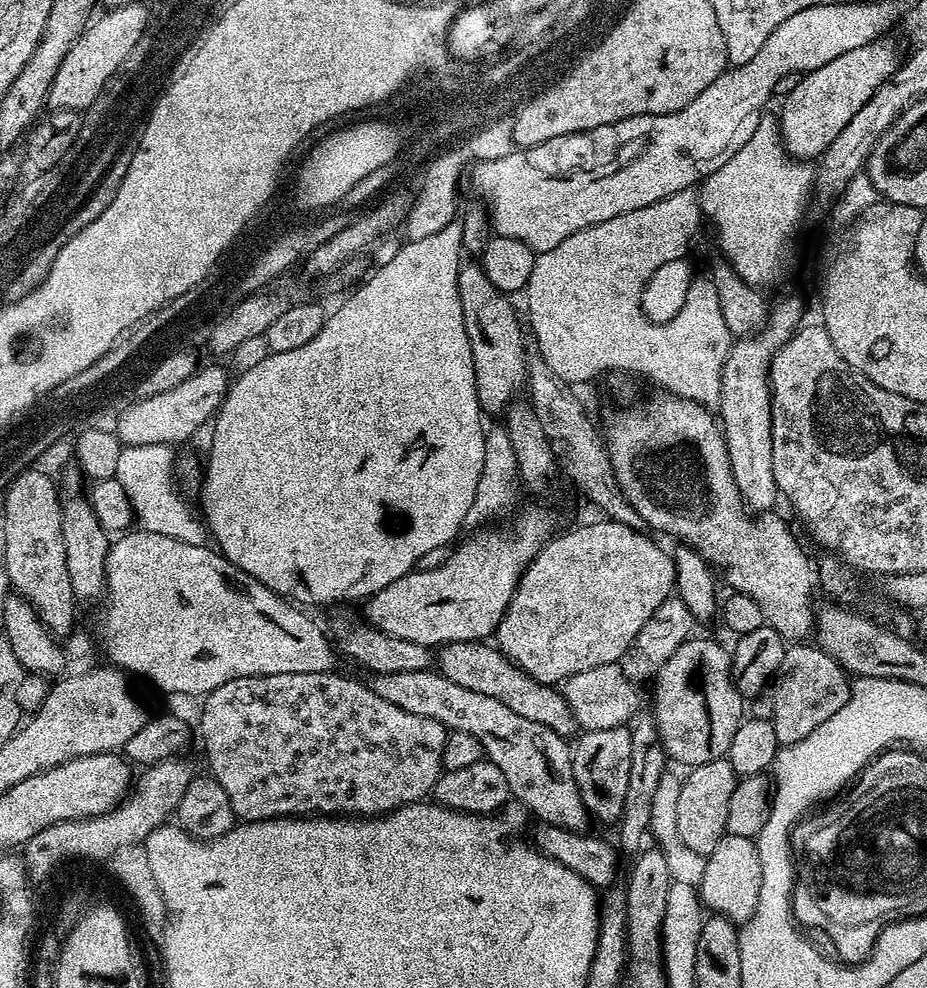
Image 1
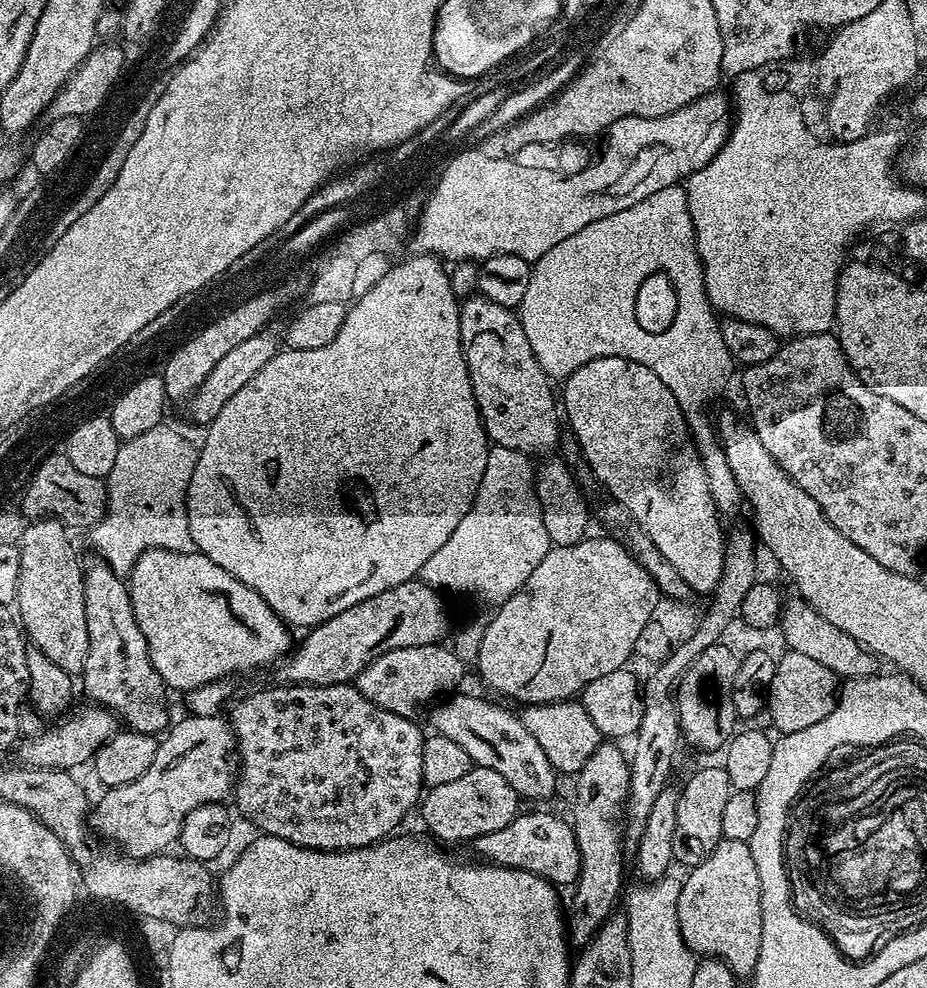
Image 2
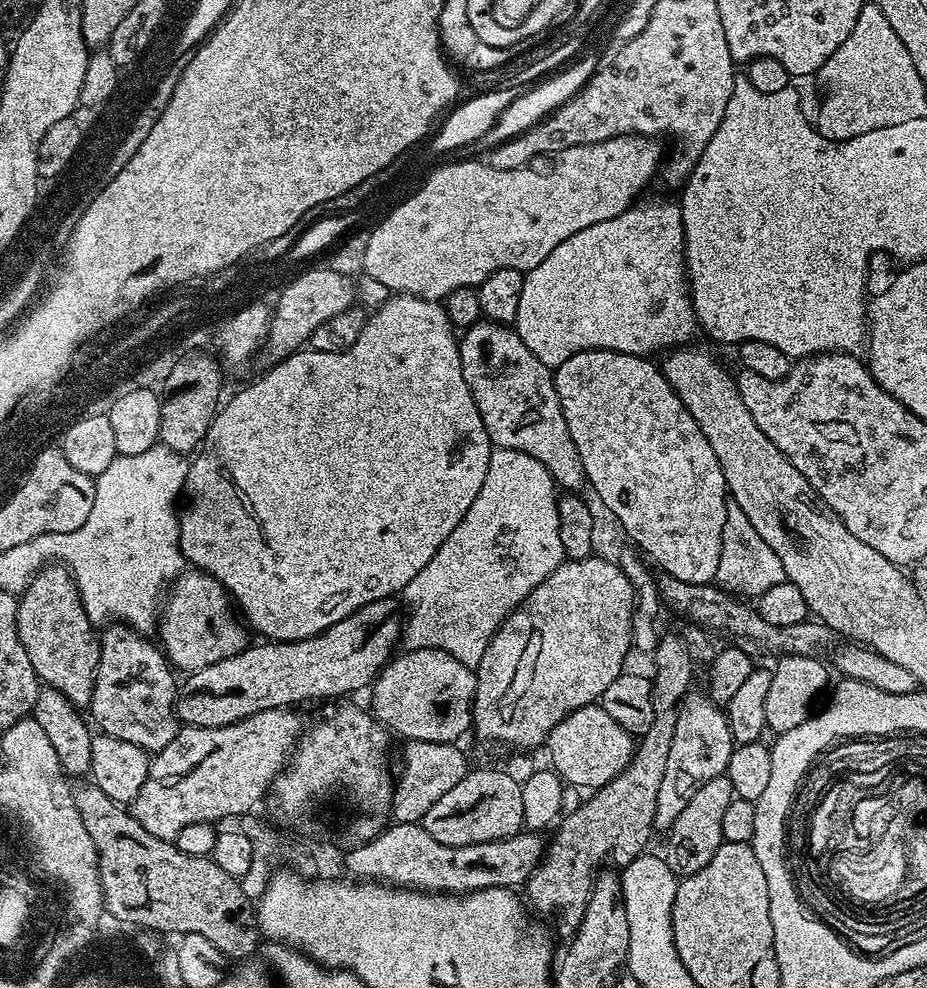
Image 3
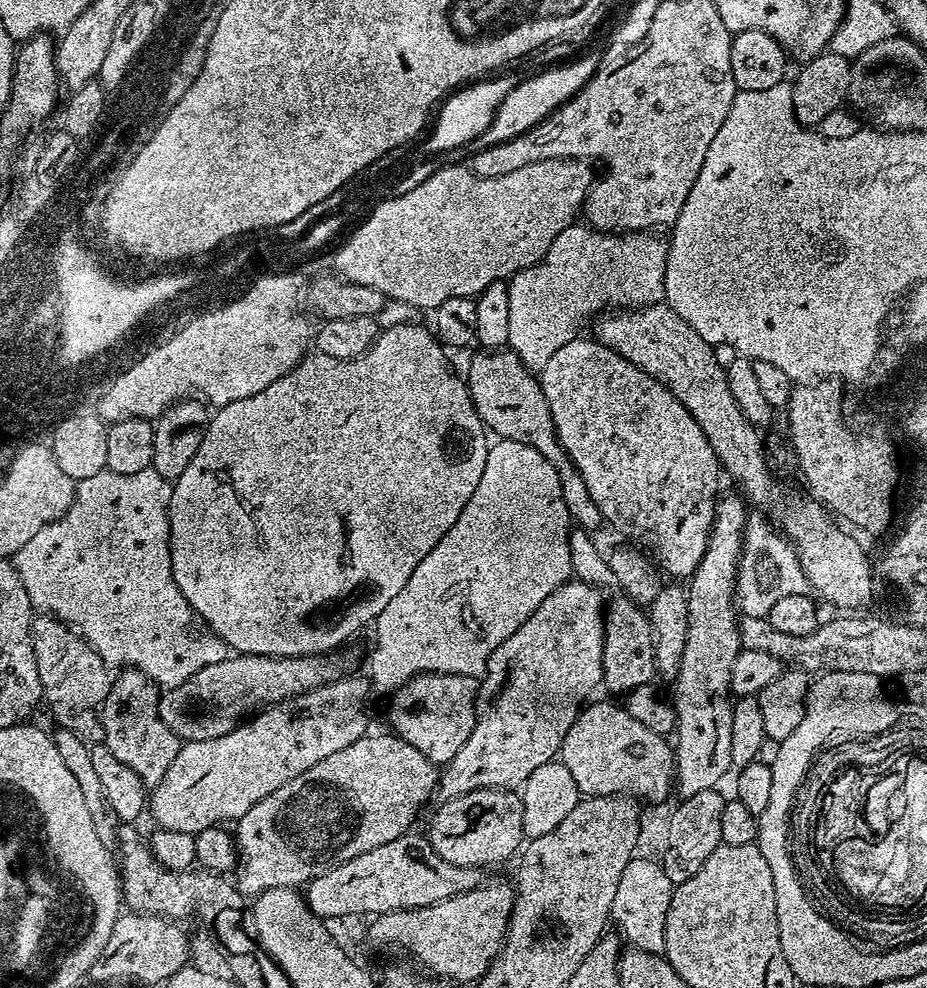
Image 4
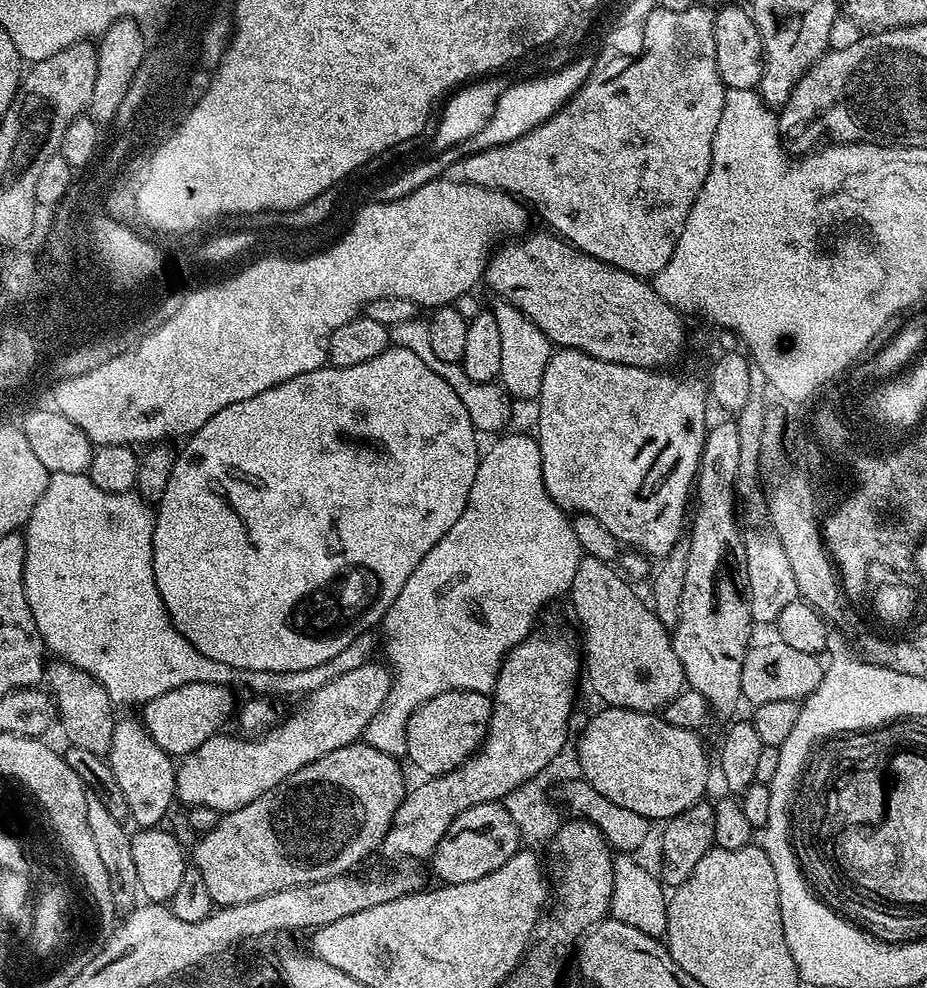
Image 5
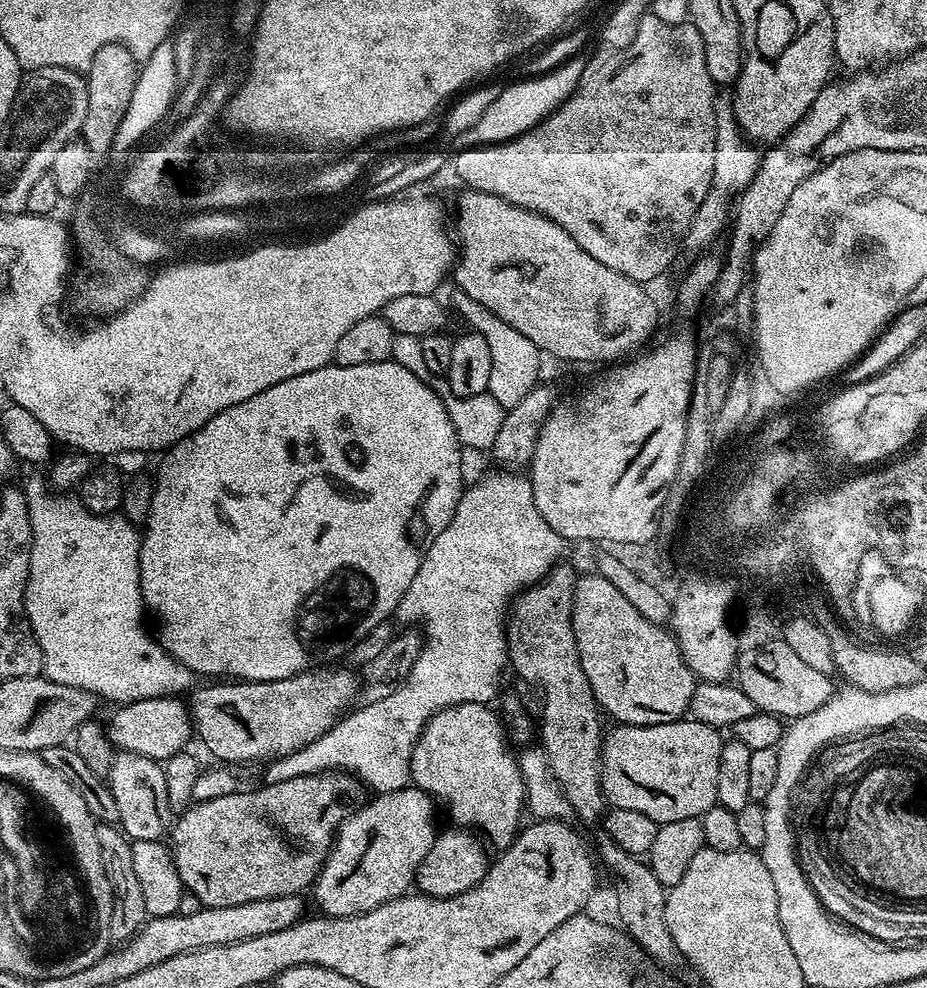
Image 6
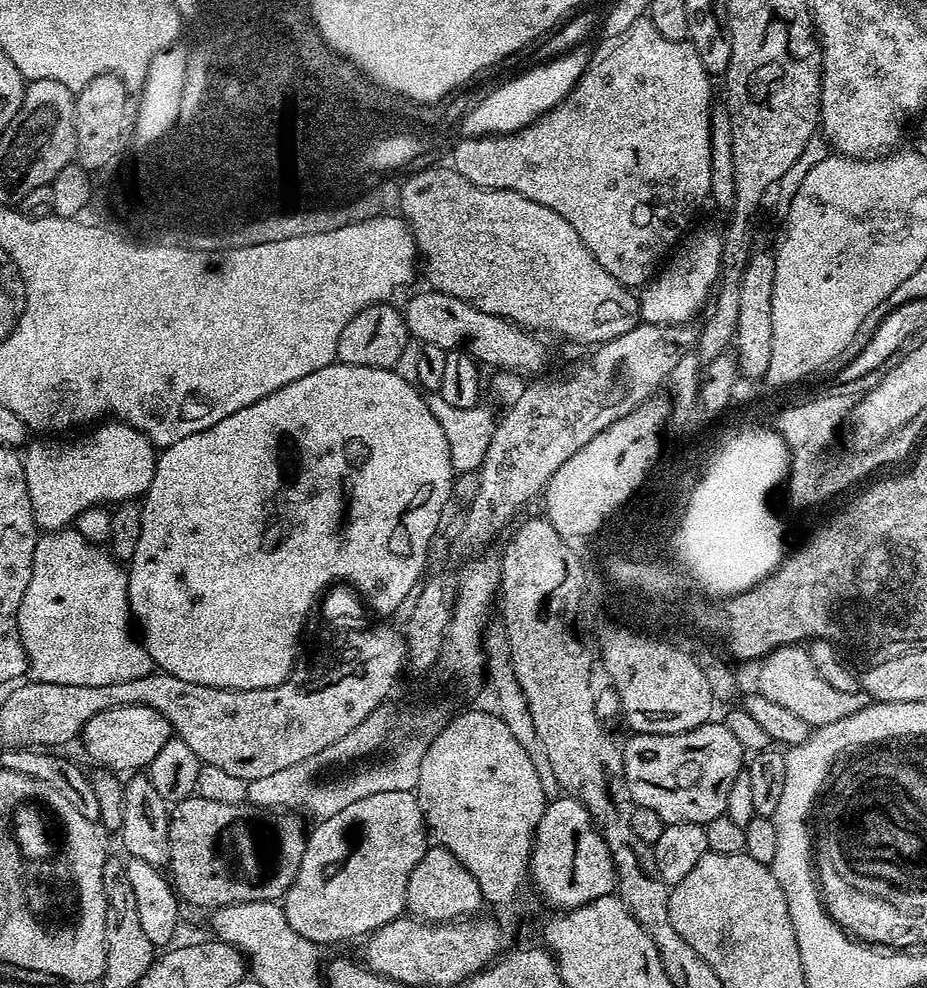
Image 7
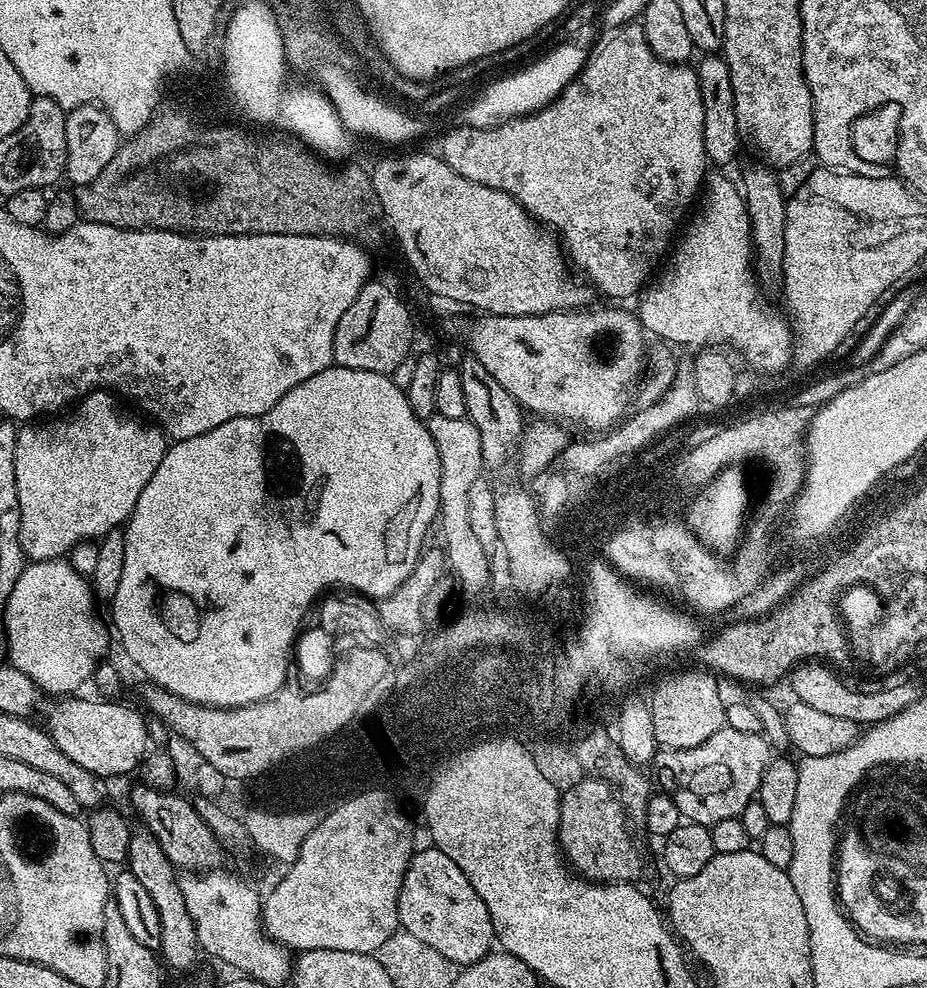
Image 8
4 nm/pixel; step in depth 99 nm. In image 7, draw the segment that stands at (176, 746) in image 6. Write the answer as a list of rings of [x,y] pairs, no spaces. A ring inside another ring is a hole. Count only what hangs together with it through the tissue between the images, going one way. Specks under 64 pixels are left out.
[[[118,706],[118,710],[102,710],[86,722],[82,733],[84,748],[93,765],[117,774],[147,769],[162,746],[174,736],[170,722],[150,706]]]

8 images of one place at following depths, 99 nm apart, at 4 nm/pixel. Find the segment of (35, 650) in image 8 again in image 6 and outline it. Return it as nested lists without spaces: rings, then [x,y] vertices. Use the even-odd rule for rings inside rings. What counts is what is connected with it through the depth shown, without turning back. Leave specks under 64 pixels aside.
[[[36,480],[26,484],[30,530],[32,531],[32,549],[30,550],[30,574],[28,575],[26,590],[24,591],[24,605],[26,606],[28,621],[34,630],[34,638],[38,638],[38,646],[42,650],[42,658],[44,659],[43,675],[62,686],[74,686],[78,690],[92,692],[101,701],[113,700],[113,705],[116,706],[133,704],[136,700],[145,700],[146,698],[176,696],[177,694],[184,694],[180,693],[184,691],[187,693],[193,687],[194,674],[189,668],[182,666],[182,662],[178,662],[173,658],[163,644],[160,643],[159,639],[153,633],[152,636],[148,633],[148,628],[144,625],[146,605],[144,603],[144,595],[140,589],[141,529],[123,514],[100,515],[92,513],[75,495],[57,494],[55,491],[45,488]]]

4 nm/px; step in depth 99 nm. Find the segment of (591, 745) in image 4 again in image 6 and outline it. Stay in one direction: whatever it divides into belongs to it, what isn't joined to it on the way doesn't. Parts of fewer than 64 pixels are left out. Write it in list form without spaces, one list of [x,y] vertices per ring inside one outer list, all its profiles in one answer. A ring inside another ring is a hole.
[[[691,718],[654,726],[616,724],[613,729],[609,736],[607,733],[603,737],[600,750],[600,789],[612,808],[638,810],[638,814],[646,814],[646,818],[662,825],[695,820],[703,816],[706,810],[717,807],[718,766],[722,743],[721,733],[717,729]]]

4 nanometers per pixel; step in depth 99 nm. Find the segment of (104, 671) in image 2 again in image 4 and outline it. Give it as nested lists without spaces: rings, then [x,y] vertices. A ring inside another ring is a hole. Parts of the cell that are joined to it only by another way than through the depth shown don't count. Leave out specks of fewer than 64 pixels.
[[[126,668],[115,673],[110,690],[104,699],[104,705],[100,707],[100,725],[104,731],[103,747],[108,748],[110,754],[118,758],[118,762],[130,766],[130,770],[134,770],[134,774],[142,778],[145,789],[148,790],[155,788],[158,782],[162,782],[162,774],[166,774],[166,770],[174,766],[174,758],[178,758],[178,750],[182,743],[180,737],[174,734],[174,730],[170,730],[166,722],[162,722],[161,695],[161,689],[157,688],[156,683],[149,680],[146,674],[142,674],[136,668]]]

